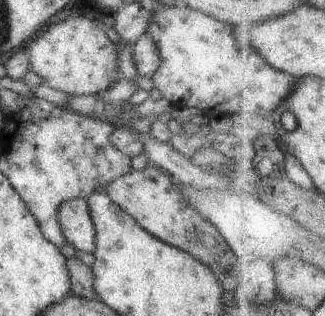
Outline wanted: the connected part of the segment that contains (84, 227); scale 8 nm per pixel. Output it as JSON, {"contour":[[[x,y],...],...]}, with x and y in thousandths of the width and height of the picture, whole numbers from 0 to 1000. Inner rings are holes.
{"contour":[[[225,627],[185,642],[178,690],[191,741],[231,791],[289,797],[295,731],[265,630]]]}

